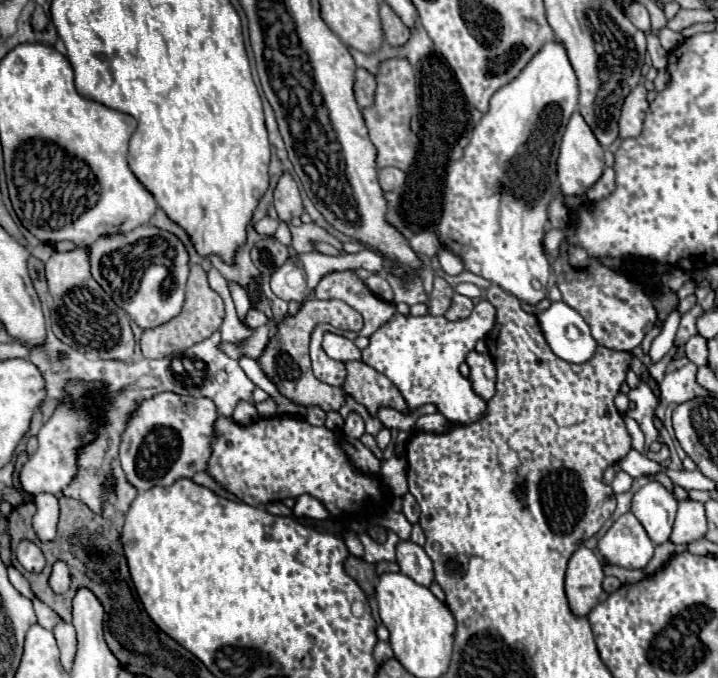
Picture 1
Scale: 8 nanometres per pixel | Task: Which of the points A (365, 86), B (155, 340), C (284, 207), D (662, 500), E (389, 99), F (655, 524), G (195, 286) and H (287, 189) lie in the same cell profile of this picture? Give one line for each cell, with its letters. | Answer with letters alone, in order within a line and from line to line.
A
B G
C H
D F
E

